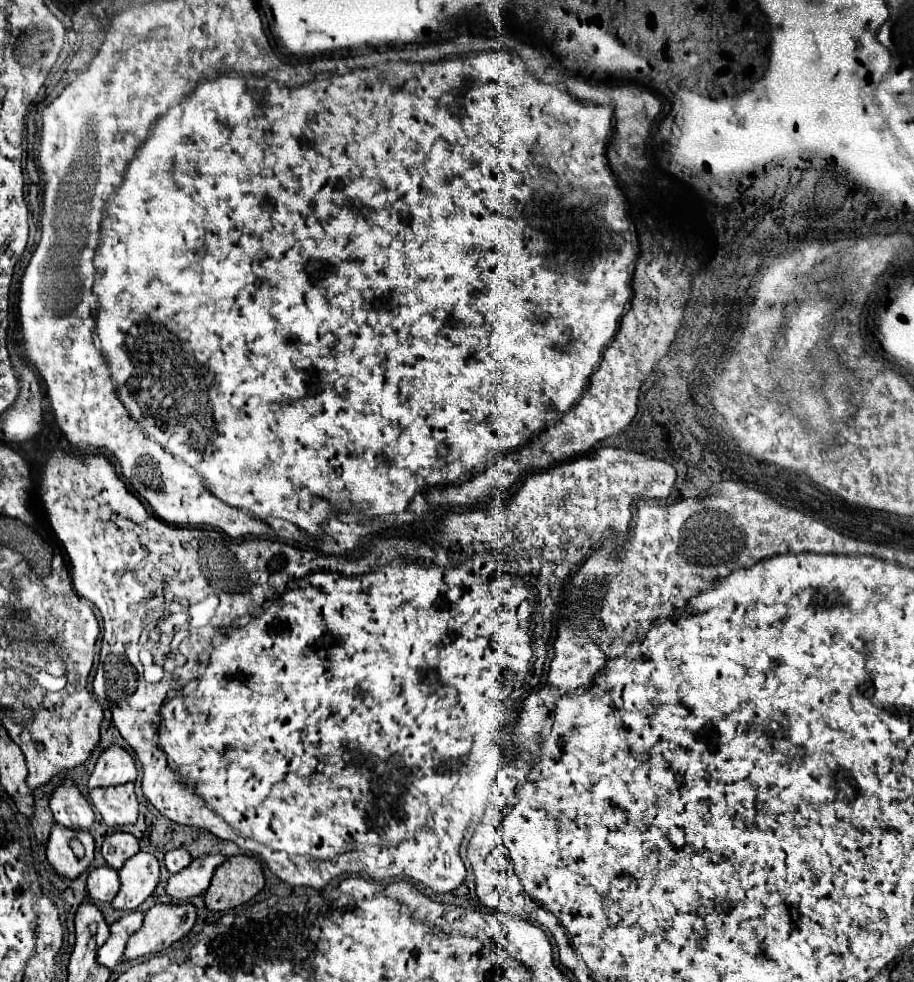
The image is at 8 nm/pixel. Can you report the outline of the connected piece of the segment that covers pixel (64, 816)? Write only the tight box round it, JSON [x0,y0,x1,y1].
[49,777,95,831]

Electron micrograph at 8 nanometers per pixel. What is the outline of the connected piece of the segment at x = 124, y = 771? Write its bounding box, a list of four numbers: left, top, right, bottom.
[89,745,137,789]

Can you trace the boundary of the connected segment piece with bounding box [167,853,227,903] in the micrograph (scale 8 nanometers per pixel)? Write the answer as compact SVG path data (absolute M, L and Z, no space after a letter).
M211 853L199 859L193 859L185 869L169 877L167 893L179 903L189 901L193 895L205 893L211 883L213 871L225 861L227 861L225 855L211 855Z

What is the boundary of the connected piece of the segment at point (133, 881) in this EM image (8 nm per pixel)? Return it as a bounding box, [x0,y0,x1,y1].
[111,851,159,911]

